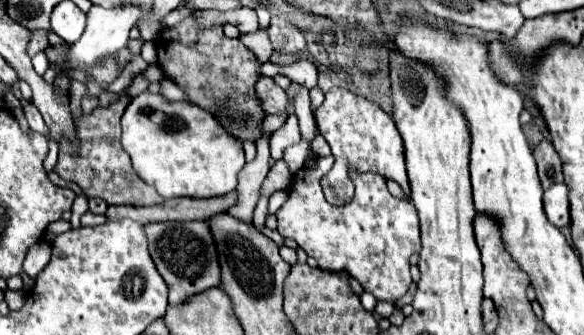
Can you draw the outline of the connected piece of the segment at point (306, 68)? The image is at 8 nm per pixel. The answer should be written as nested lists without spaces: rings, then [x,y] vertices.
[[[299,59],[291,65],[275,65],[271,62],[263,63],[261,66],[261,75],[275,76],[284,75],[289,77],[295,83],[301,83],[305,87],[315,87],[317,85],[317,65],[309,59]]]

